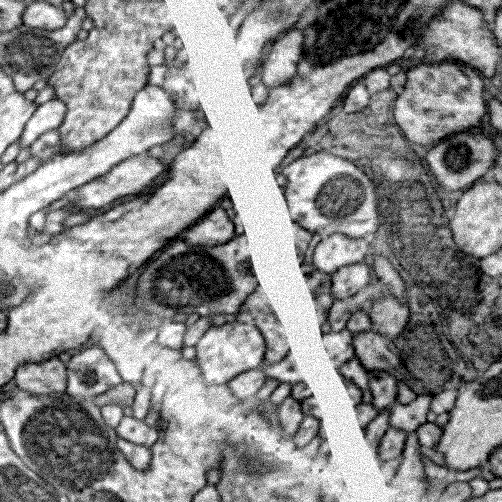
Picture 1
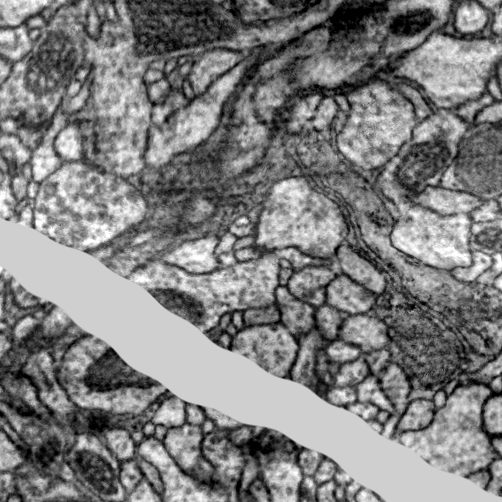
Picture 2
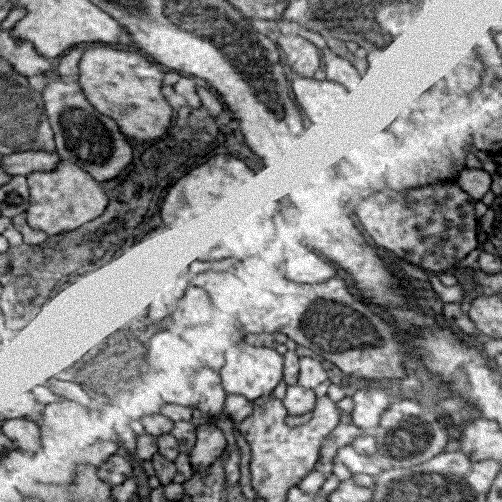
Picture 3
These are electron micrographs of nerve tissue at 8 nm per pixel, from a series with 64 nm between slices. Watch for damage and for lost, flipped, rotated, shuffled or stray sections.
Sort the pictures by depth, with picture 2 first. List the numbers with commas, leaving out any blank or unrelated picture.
2, 3, 1

